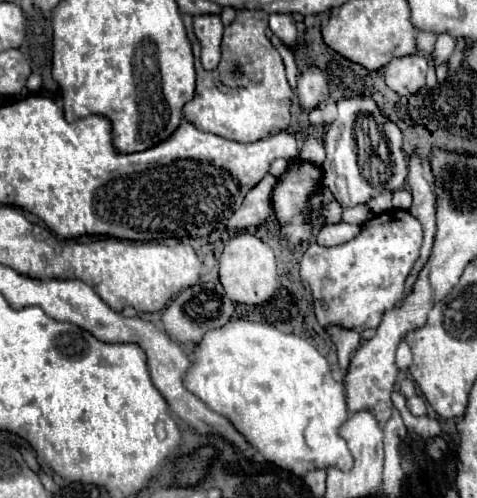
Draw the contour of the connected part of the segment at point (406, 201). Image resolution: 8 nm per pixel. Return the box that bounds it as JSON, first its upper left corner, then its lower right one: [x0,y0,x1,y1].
[393,190,411,210]

